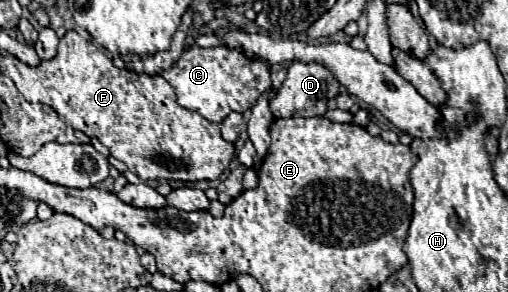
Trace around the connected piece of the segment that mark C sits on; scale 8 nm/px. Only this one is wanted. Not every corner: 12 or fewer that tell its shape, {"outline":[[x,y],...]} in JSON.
{"outline":[[193,46],[163,72],[177,102],[221,124],[273,98],[269,66]]}

